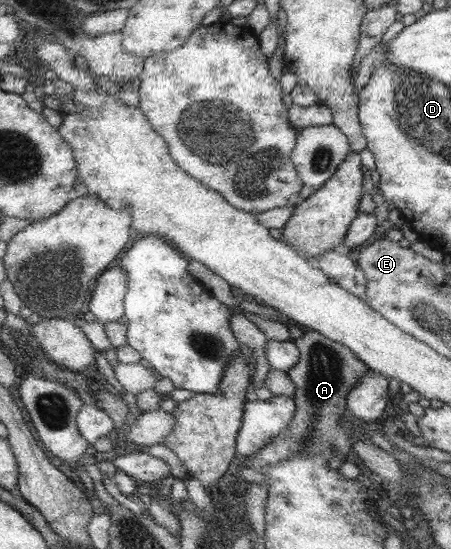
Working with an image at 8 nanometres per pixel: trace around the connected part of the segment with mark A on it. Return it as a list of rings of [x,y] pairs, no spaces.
[[[308,329],[296,339],[291,340],[300,352],[299,360],[286,370],[286,375],[293,383],[294,404],[289,430],[272,438],[265,448],[247,457],[246,468],[258,472],[268,464],[275,464],[286,458],[320,456],[330,459],[334,454],[345,458],[351,452],[349,436],[340,426],[340,417],[347,408],[348,392],[363,373],[370,371],[351,350],[343,343],[325,338],[317,331]]]

